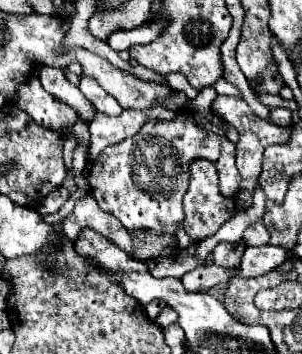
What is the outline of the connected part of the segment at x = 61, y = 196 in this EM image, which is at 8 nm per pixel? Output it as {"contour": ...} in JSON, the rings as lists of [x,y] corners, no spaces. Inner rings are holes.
{"contour":[[[56,187],[56,189],[42,201],[42,205],[38,207],[38,211],[40,211],[42,215],[56,213],[68,199],[70,199],[70,191],[64,189],[64,187]]]}

